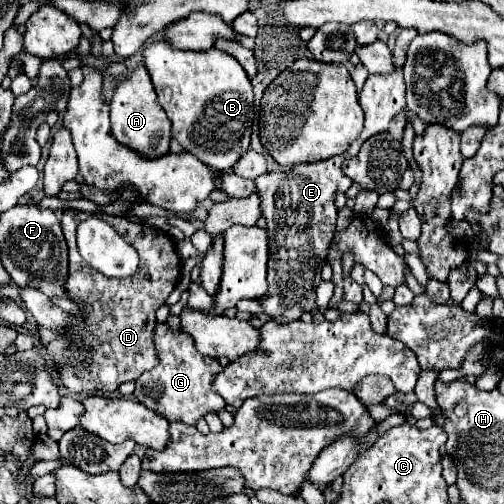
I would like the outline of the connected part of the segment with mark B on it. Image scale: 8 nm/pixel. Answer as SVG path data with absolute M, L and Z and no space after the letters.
M153 42L143 52L145 68L153 80L157 102L167 112L171 120L173 138L187 150L193 152L201 162L215 168L217 172L233 170L237 160L249 150L251 144L251 126L253 126L253 86L243 66L229 54L209 48L205 52L195 50L173 50L167 42Z

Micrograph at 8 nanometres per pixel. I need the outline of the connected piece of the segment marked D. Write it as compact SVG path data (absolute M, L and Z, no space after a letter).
M65 210L61 214L61 228L63 228L63 234L65 234L65 240L67 240L67 246L69 246L69 280L67 280L67 292L71 294L71 300L73 302L79 302L83 300L87 306L85 306L85 318L79 328L75 328L69 338L61 338L61 336L55 336L51 334L51 330L43 330L43 328L37 328L39 330L39 338L43 342L43 346L47 348L47 352L53 356L55 360L55 366L59 368L61 372L61 378L63 378L63 384L75 392L75 394L93 394L93 392L113 392L117 390L117 386L121 382L127 382L127 380L137 380L145 370L151 370L157 366L159 358L157 358L157 350L153 346L153 338L151 338L151 332L157 324L155 320L155 312L161 304L165 304L167 296L175 290L177 282L179 282L179 274L181 274L181 256L177 252L177 246L175 246L175 240L165 234L163 230L159 228L153 228L153 226L147 226L147 224L139 224L139 222L129 222L127 218L123 216L117 216L117 234L123 236L123 240L127 240L137 252L139 252L139 270L137 274L133 274L131 278L103 278L103 274L95 272L77 252L77 244L75 244L75 230L79 226L79 222L87 220L89 218L89 212L79 212L79 210Z

